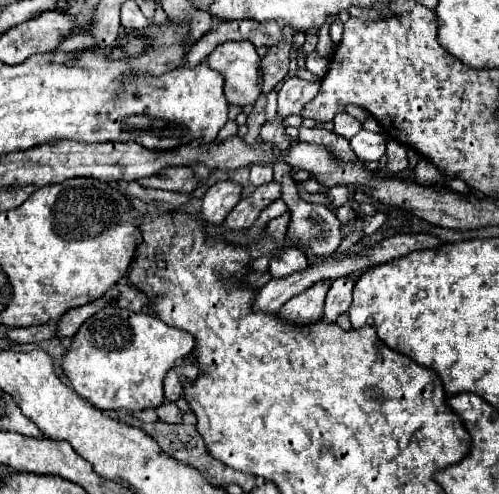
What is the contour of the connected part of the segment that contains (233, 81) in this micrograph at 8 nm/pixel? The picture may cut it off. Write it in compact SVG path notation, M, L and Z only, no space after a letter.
M250 41L220 43L208 57L208 67L224 75L224 95L234 105L254 105L262 93L260 57Z

